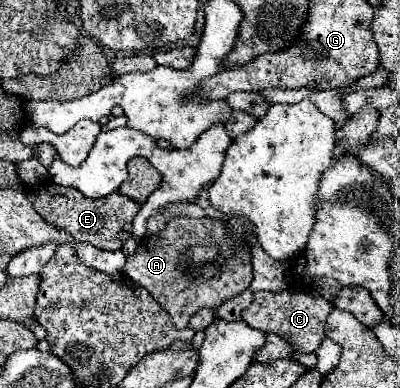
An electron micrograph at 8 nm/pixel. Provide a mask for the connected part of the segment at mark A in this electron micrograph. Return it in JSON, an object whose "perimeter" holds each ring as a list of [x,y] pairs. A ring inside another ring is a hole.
{"perimeter":[[[174,218],[168,222],[168,226],[162,230],[158,238],[142,238],[140,240],[140,250],[136,252],[134,258],[130,258],[124,266],[124,272],[144,286],[158,304],[168,310],[174,328],[184,330],[190,316],[198,312],[200,308],[212,308],[220,306],[224,300],[244,292],[248,284],[252,282],[252,262],[250,262],[250,250],[244,248],[234,248],[230,240],[226,238],[226,226],[220,218]],[[194,242],[218,242],[218,246],[224,250],[226,264],[218,280],[214,282],[200,282],[194,284],[190,278],[186,278],[178,266],[182,250],[188,250],[188,246],[194,246]]]}

